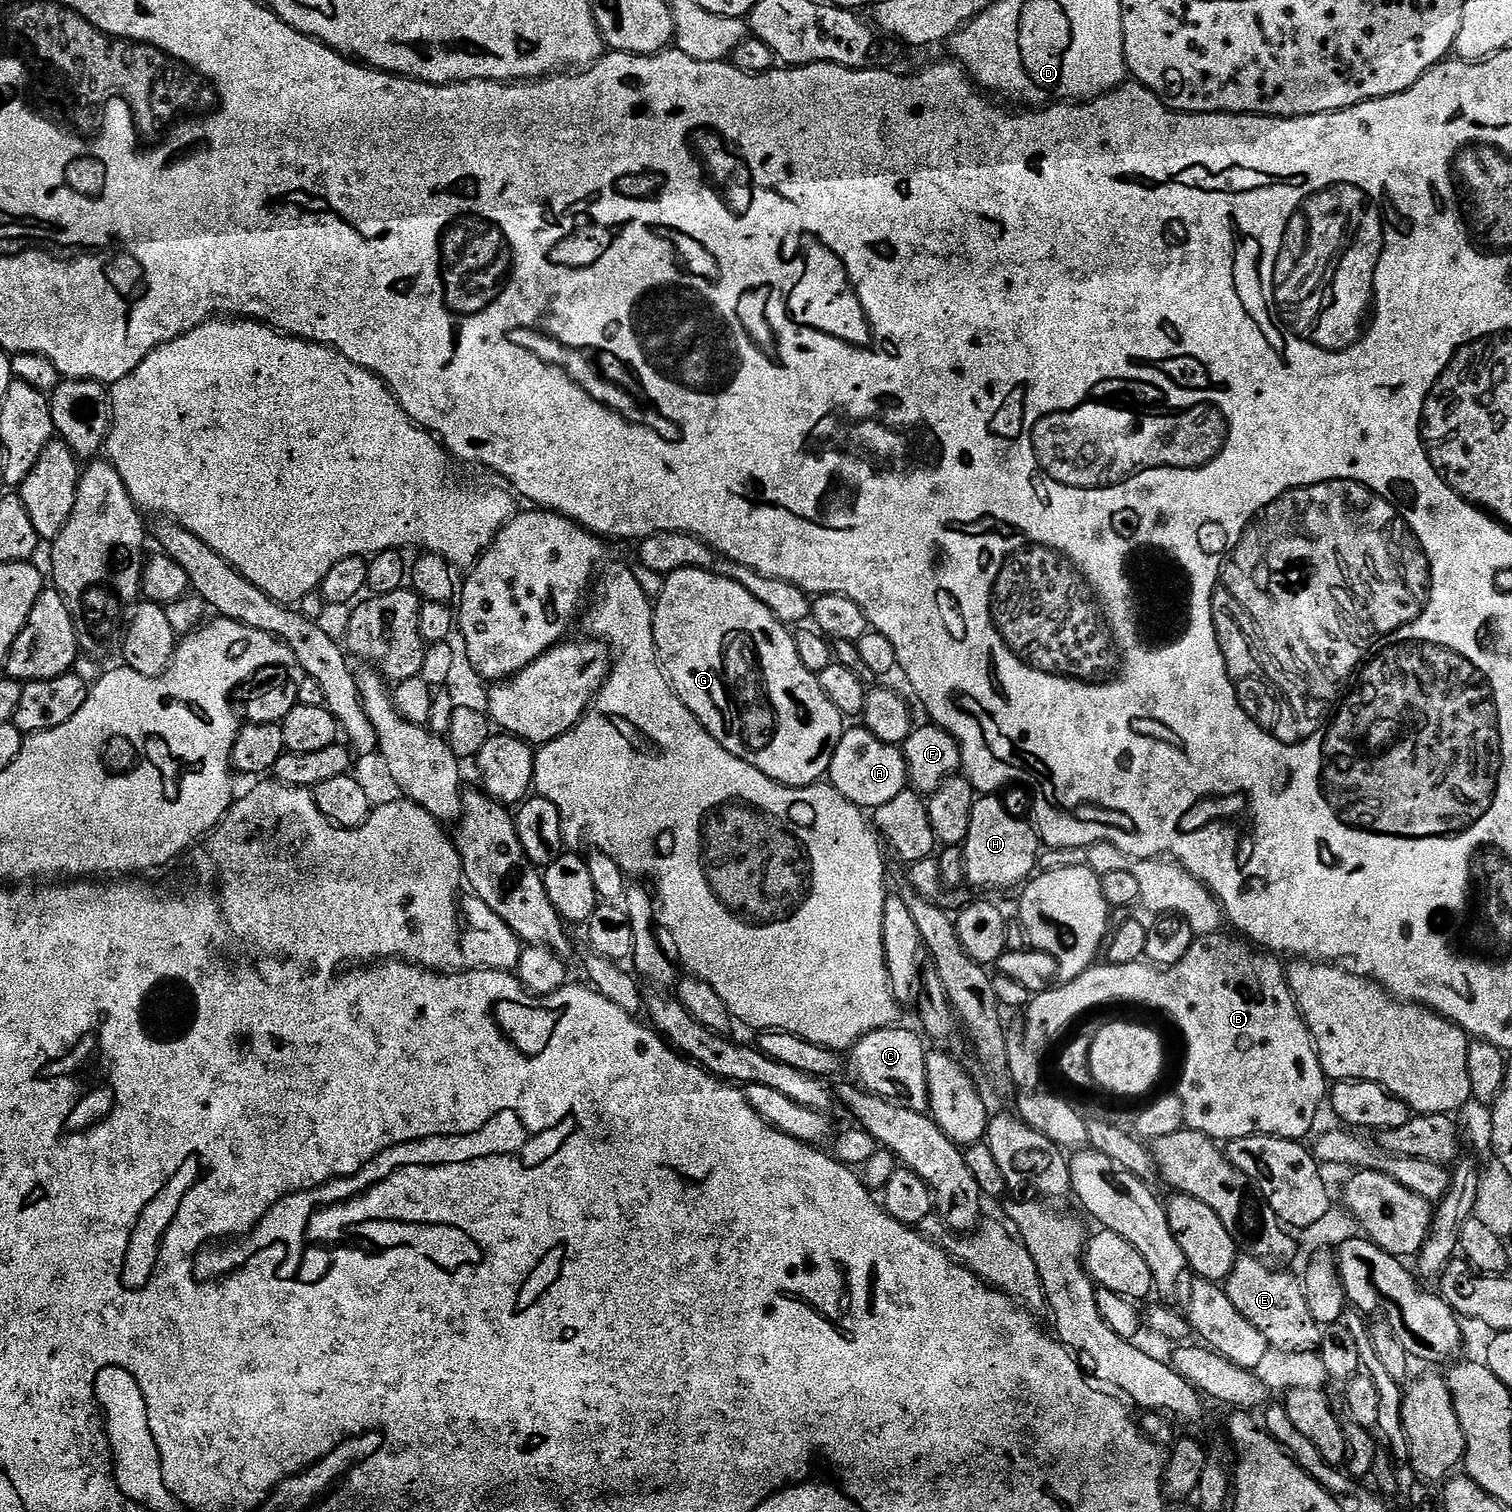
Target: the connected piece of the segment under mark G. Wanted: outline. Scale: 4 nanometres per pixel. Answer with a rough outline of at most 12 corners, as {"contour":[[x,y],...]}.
{"contour":[[683,568],[652,609],[690,714],[788,788],[846,730],[750,590]]}

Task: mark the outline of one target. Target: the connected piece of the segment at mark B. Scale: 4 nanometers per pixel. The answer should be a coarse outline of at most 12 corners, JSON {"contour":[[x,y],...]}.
{"contour":[[1239,935],[1097,962],[1029,1045],[1107,1004],[1184,1035],[1184,1123],[1307,1141],[1330,1081],[1285,965]]}

